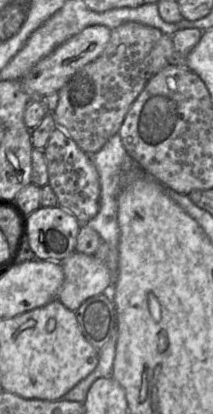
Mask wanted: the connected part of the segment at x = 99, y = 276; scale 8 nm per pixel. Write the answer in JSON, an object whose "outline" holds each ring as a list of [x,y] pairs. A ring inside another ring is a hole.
{"outline":[[[73,252],[61,262],[64,281],[57,299],[75,311],[88,298],[112,289],[112,274],[93,255]]]}

